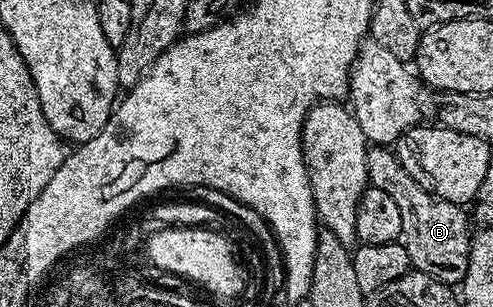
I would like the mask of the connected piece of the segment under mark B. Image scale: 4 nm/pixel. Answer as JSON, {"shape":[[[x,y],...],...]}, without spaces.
{"shape":[[[370,145],[366,148],[366,178],[369,186],[376,189],[384,189],[384,193],[388,193],[392,197],[392,201],[396,201],[396,205],[400,208],[400,221],[402,222],[401,242],[405,243],[408,249],[408,257],[410,258],[410,266],[415,271],[423,271],[424,274],[430,275],[434,279],[447,285],[461,284],[462,279],[466,275],[468,269],[468,261],[470,260],[470,244],[471,240],[466,239],[466,219],[468,223],[468,215],[466,215],[461,206],[456,203],[449,203],[443,199],[437,199],[430,191],[424,188],[411,175],[406,172],[404,165],[399,161],[397,154],[389,146],[386,145]]]}

